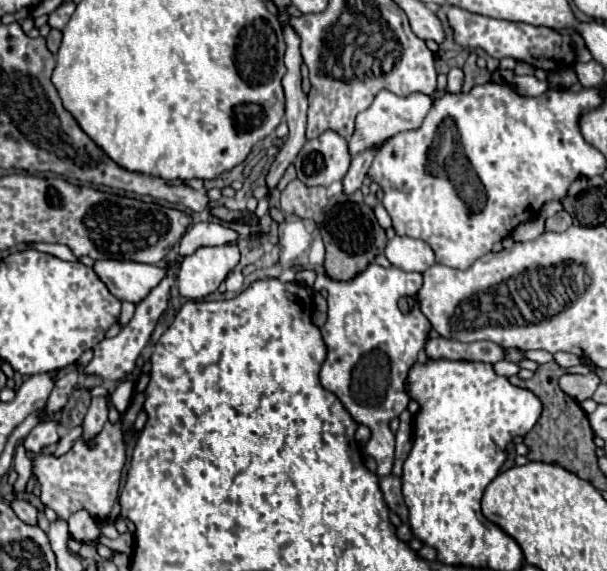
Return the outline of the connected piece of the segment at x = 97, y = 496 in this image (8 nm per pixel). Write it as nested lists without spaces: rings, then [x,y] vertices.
[[[106,422],[104,428],[92,438],[92,444],[84,442],[80,436],[74,446],[62,454],[36,454],[32,458],[32,476],[40,486],[40,500],[44,506],[52,508],[60,520],[68,520],[74,512],[86,510],[92,520],[106,520],[112,506],[118,502],[118,490],[122,480],[122,470],[126,464],[126,442],[122,432],[122,422]]]

